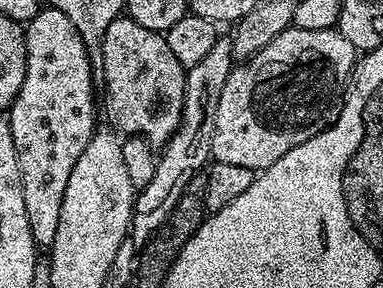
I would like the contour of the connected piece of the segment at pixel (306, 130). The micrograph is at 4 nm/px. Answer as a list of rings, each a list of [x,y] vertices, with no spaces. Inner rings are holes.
[[[290,28],[285,30],[273,43],[269,43],[252,57],[232,68],[229,79],[225,79],[225,91],[215,112],[215,133],[211,136],[211,157],[221,163],[233,163],[237,167],[249,167],[262,171],[277,163],[281,155],[293,151],[306,141],[314,141],[319,134],[340,117],[344,108],[344,95],[357,64],[357,51],[335,29],[305,31]]]

